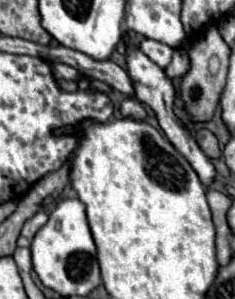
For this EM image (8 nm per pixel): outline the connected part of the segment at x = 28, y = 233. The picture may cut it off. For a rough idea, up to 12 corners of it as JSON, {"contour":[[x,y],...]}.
{"contour":[[38,211],[24,223],[22,235],[32,239],[48,215]]}

